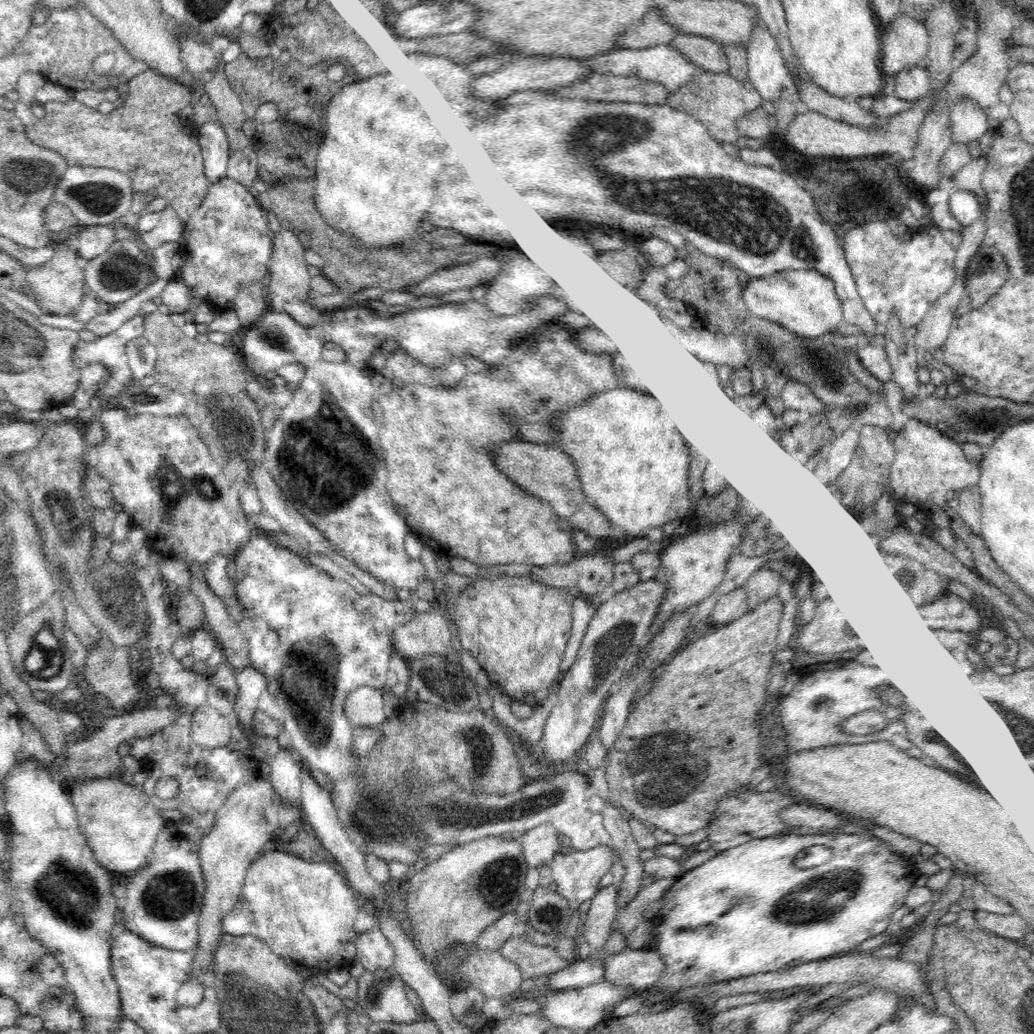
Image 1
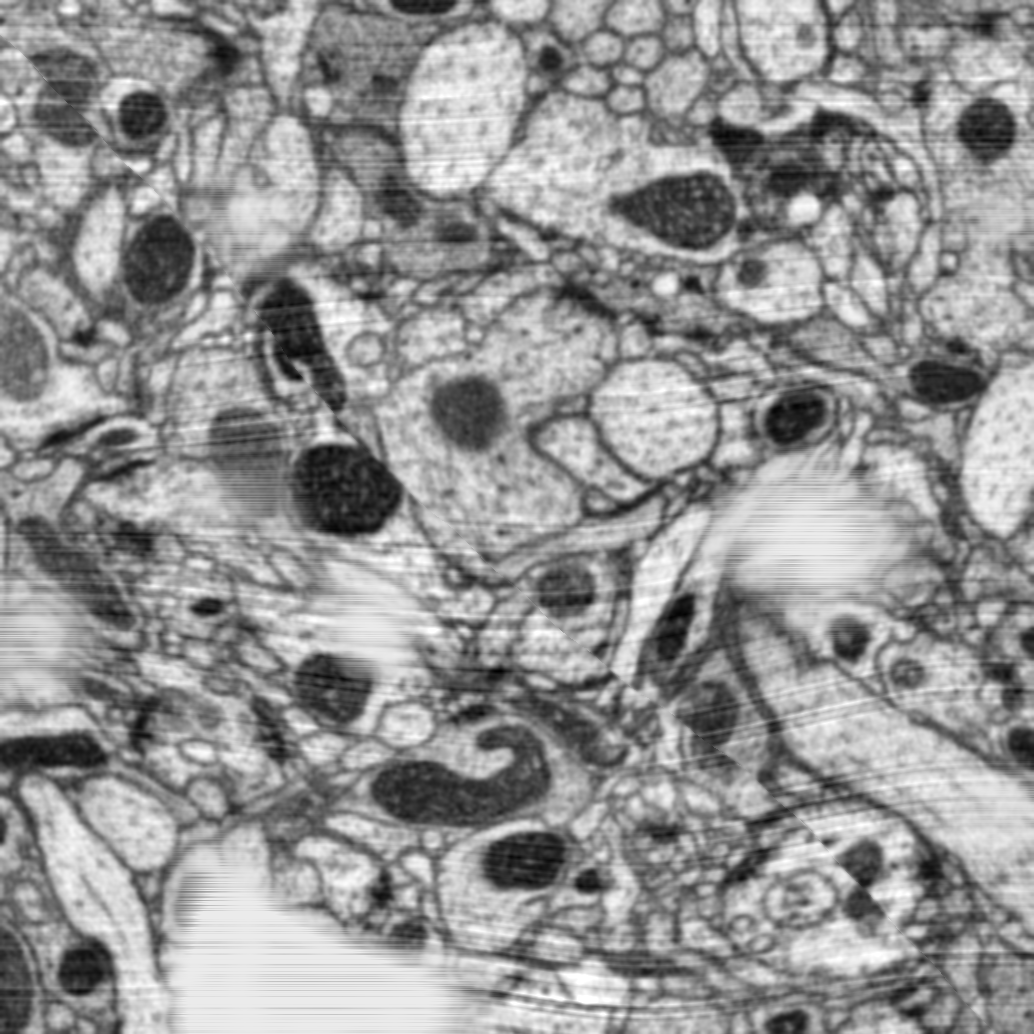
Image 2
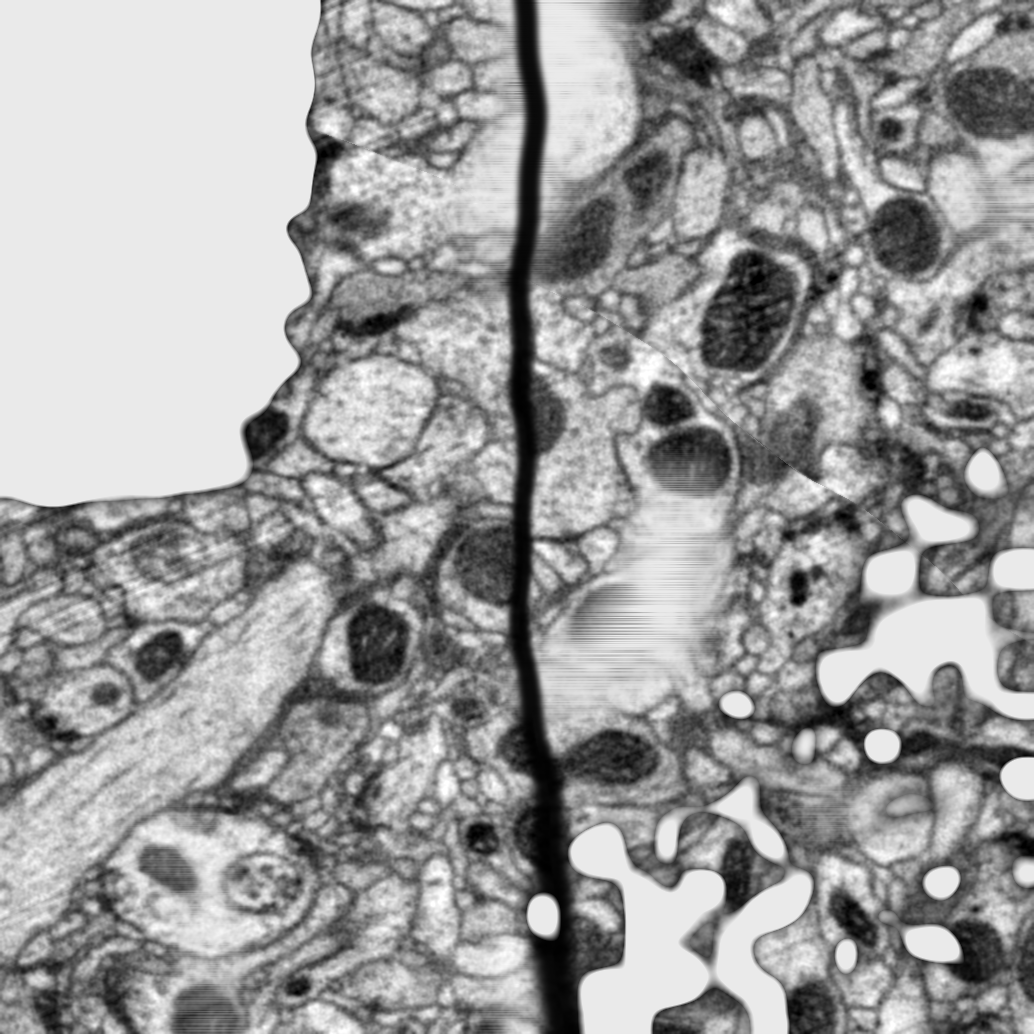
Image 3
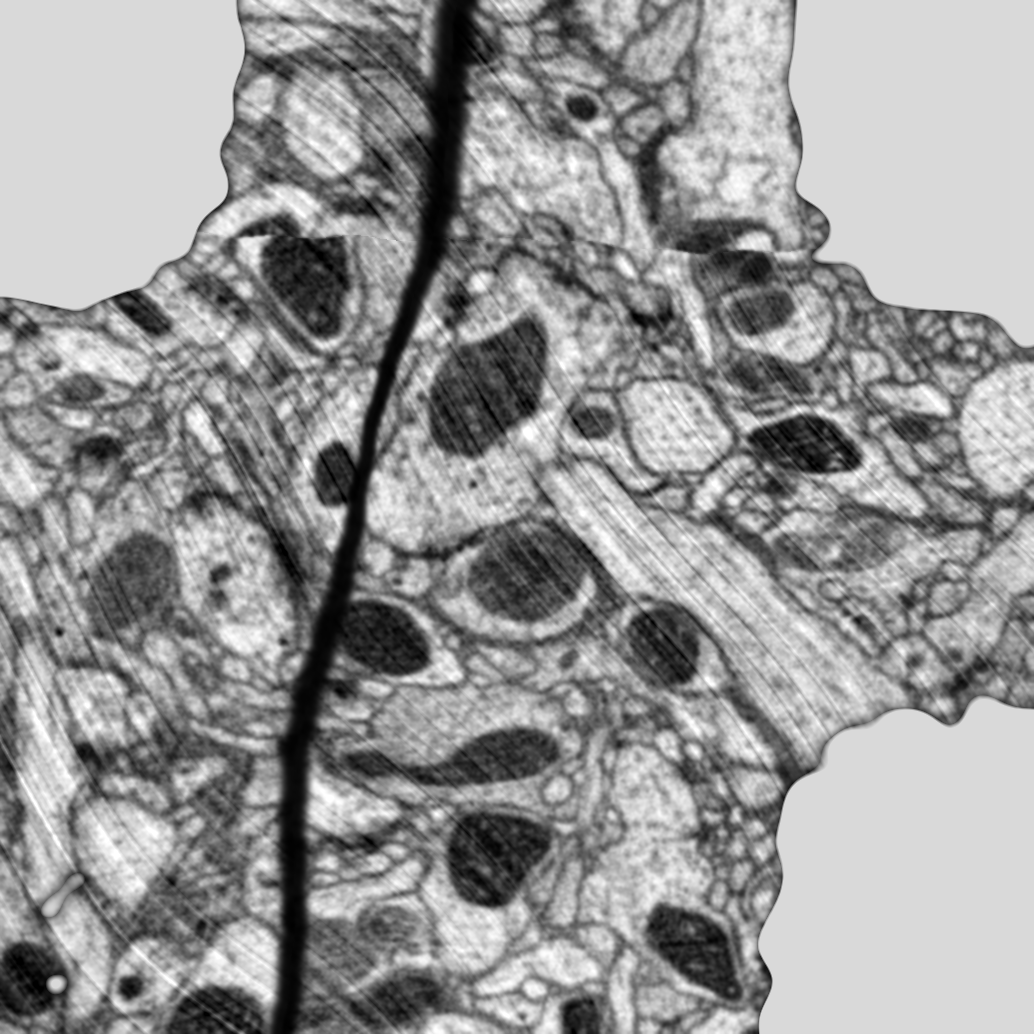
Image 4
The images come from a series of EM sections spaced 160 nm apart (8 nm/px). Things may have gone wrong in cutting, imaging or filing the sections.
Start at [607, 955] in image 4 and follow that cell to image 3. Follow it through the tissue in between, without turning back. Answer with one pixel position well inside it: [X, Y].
[492, 917]

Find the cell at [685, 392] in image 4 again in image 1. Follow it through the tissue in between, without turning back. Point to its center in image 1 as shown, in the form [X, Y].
[632, 456]

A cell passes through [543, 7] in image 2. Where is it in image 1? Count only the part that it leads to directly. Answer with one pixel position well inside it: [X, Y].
[429, 21]

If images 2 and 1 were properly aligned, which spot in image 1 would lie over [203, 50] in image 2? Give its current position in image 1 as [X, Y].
[158, 130]

